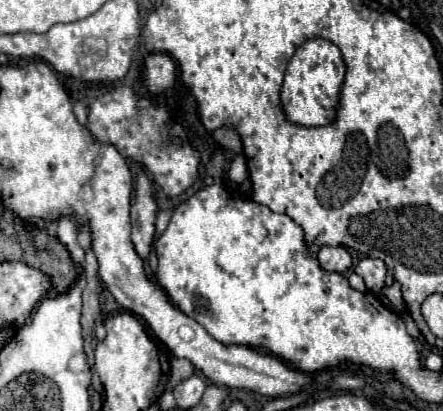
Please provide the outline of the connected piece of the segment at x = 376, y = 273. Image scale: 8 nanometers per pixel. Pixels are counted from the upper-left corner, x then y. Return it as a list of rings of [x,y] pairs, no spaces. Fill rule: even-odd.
[[[362,258],[362,260],[354,266],[354,272],[364,278],[366,288],[368,288],[370,292],[378,294],[378,290],[384,288],[384,278],[386,278],[386,266],[384,266],[384,262],[374,260],[374,258]]]

